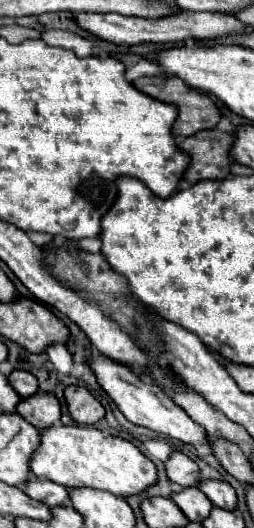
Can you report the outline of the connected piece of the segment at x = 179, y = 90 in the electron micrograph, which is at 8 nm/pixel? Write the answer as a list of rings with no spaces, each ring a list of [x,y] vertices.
[[[141,77],[133,83],[139,91],[147,93],[149,97],[155,97],[159,101],[165,101],[165,103],[173,103],[179,107],[179,117],[173,125],[173,133],[177,139],[183,139],[183,137],[191,137],[203,129],[213,129],[219,121],[221,121],[221,111],[219,107],[205,95],[205,93],[199,93],[191,87],[187,87],[179,77]]]

